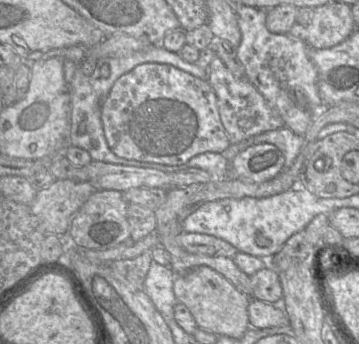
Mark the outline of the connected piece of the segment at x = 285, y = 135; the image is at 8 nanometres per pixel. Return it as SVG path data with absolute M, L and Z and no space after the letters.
M288 127L266 131L241 141L241 144L254 141L255 144L270 143L279 148L284 156L283 169L289 168L305 145L304 136L295 134Z

